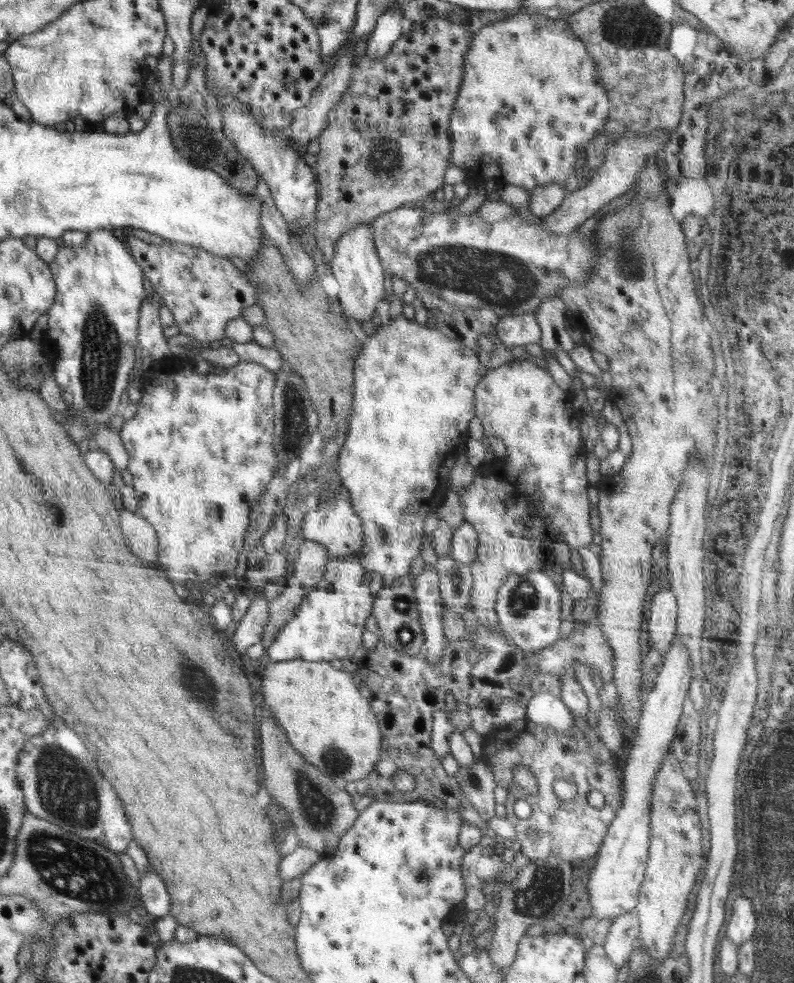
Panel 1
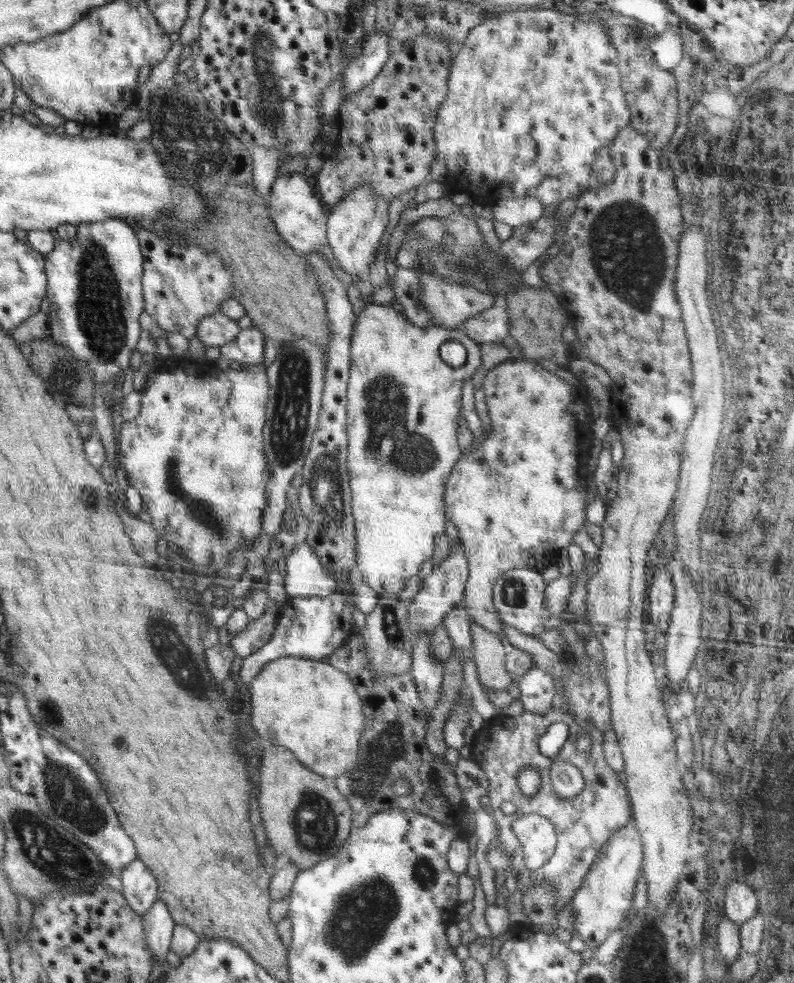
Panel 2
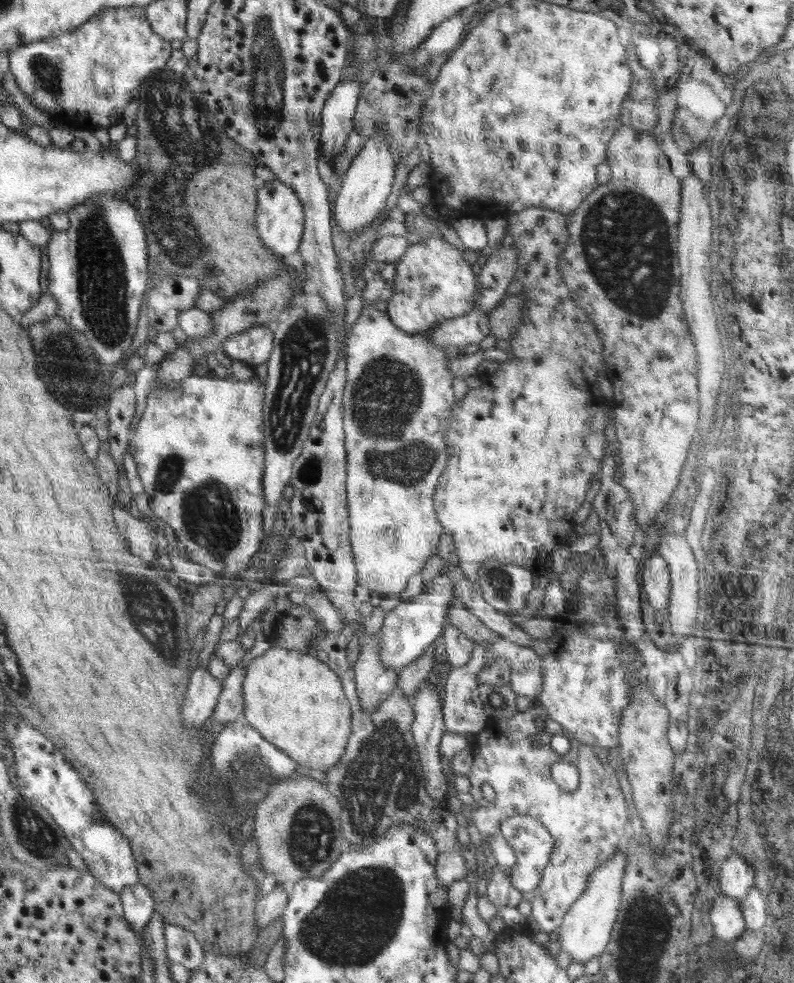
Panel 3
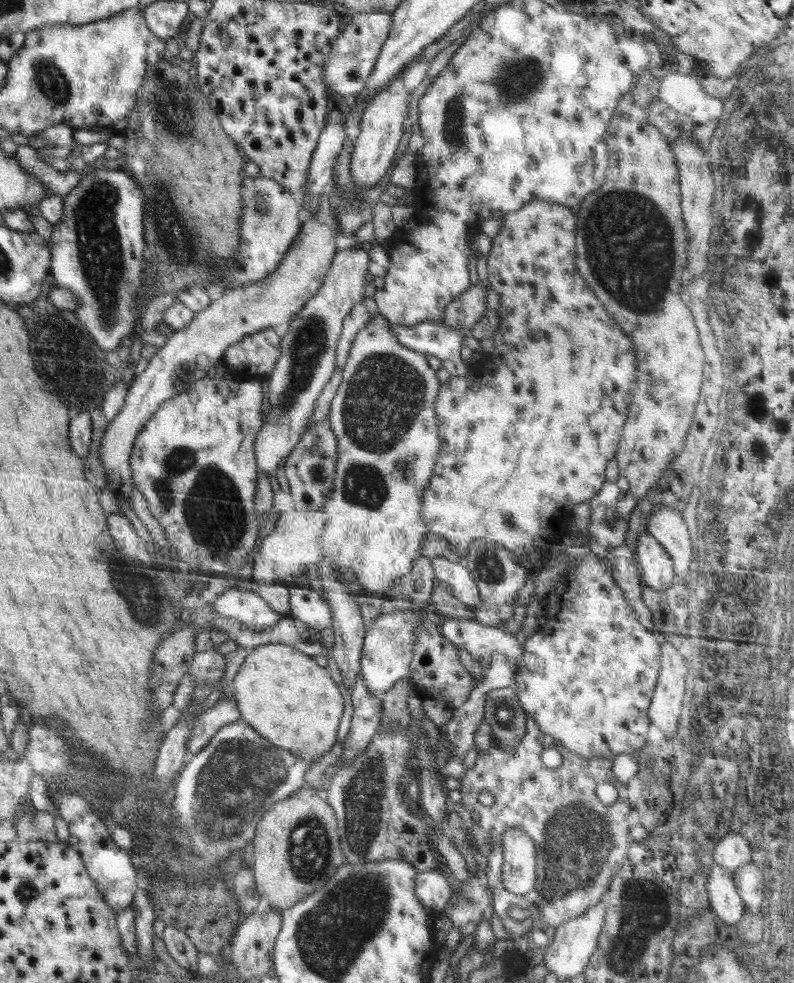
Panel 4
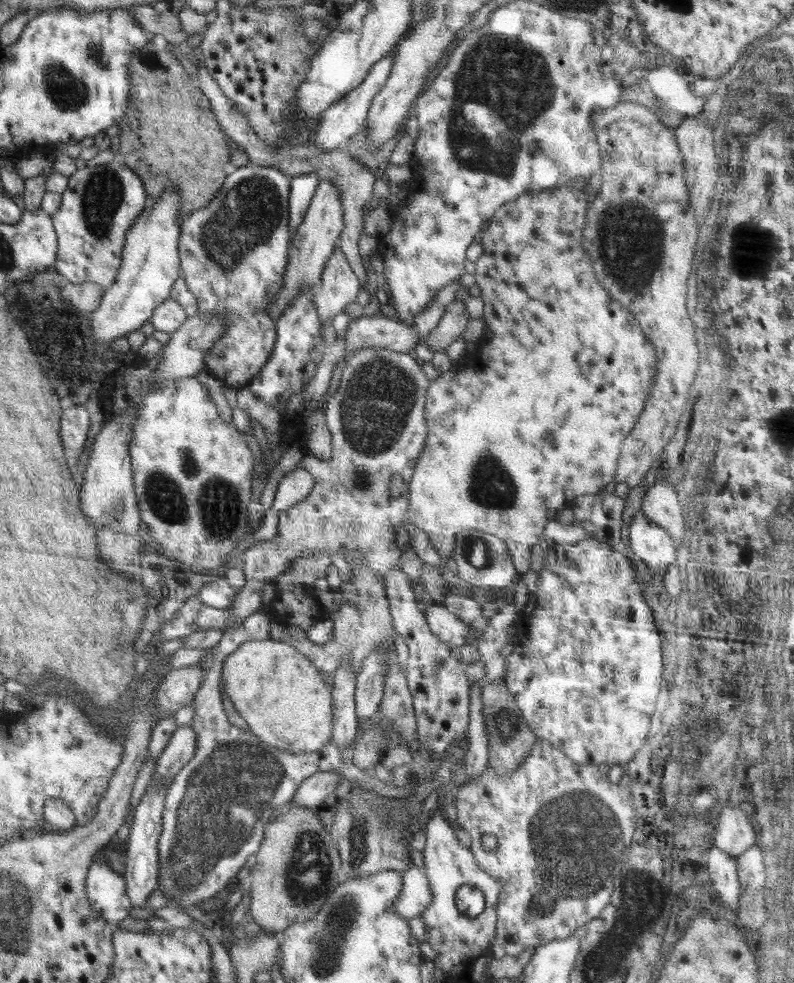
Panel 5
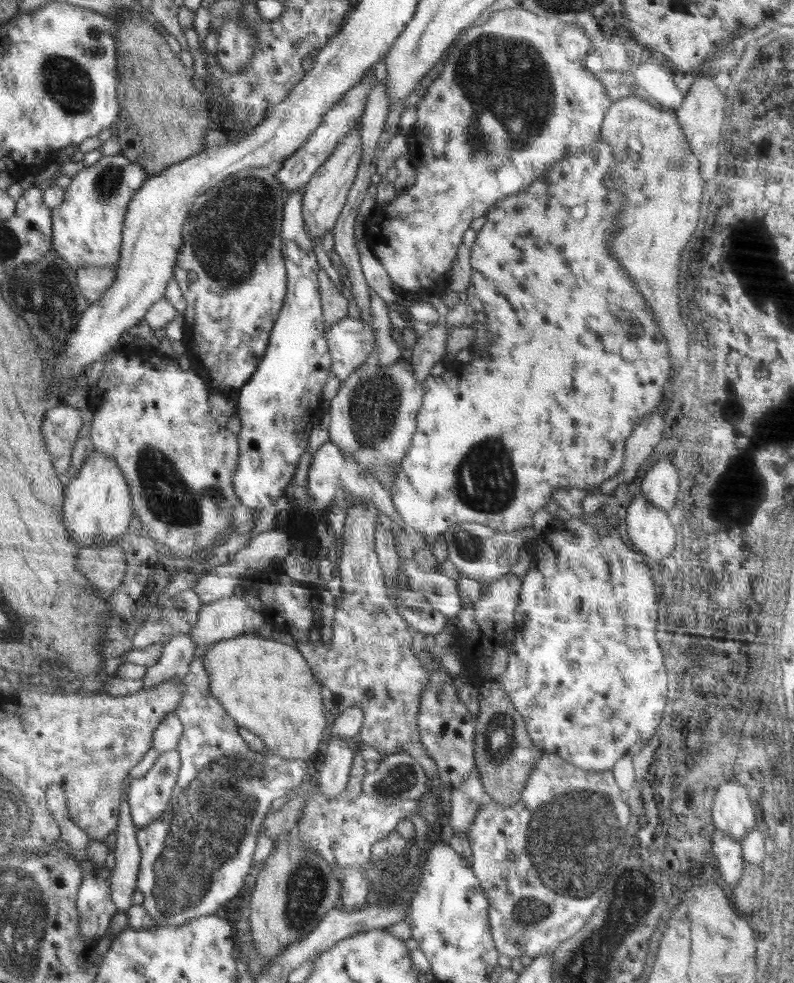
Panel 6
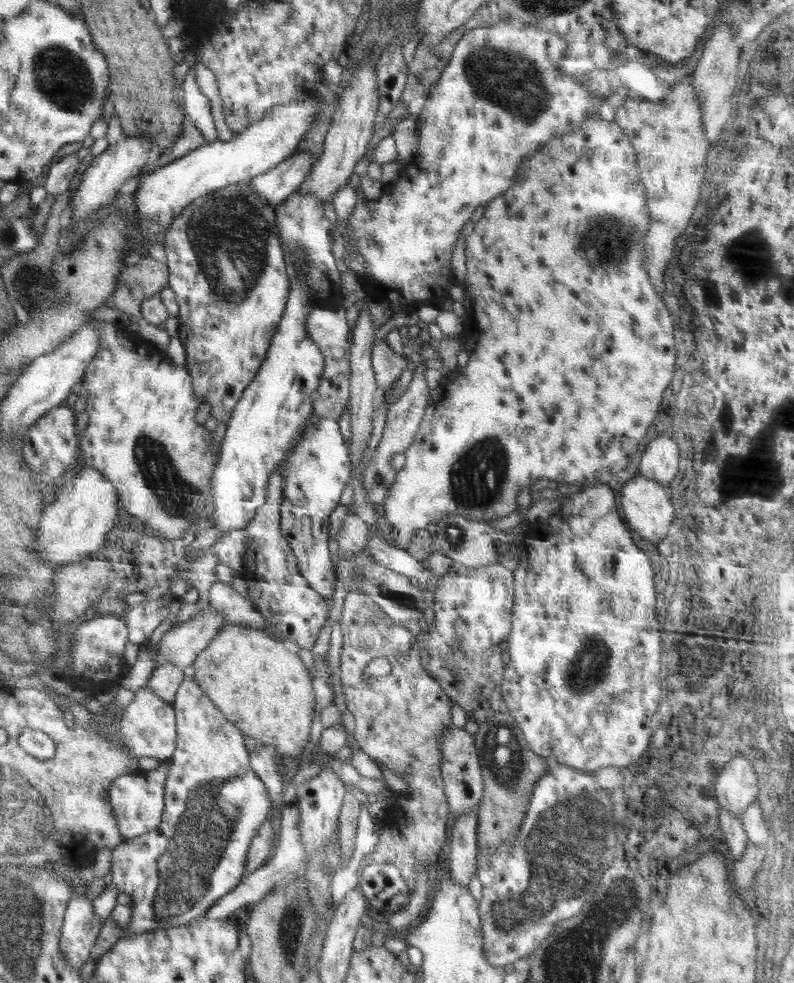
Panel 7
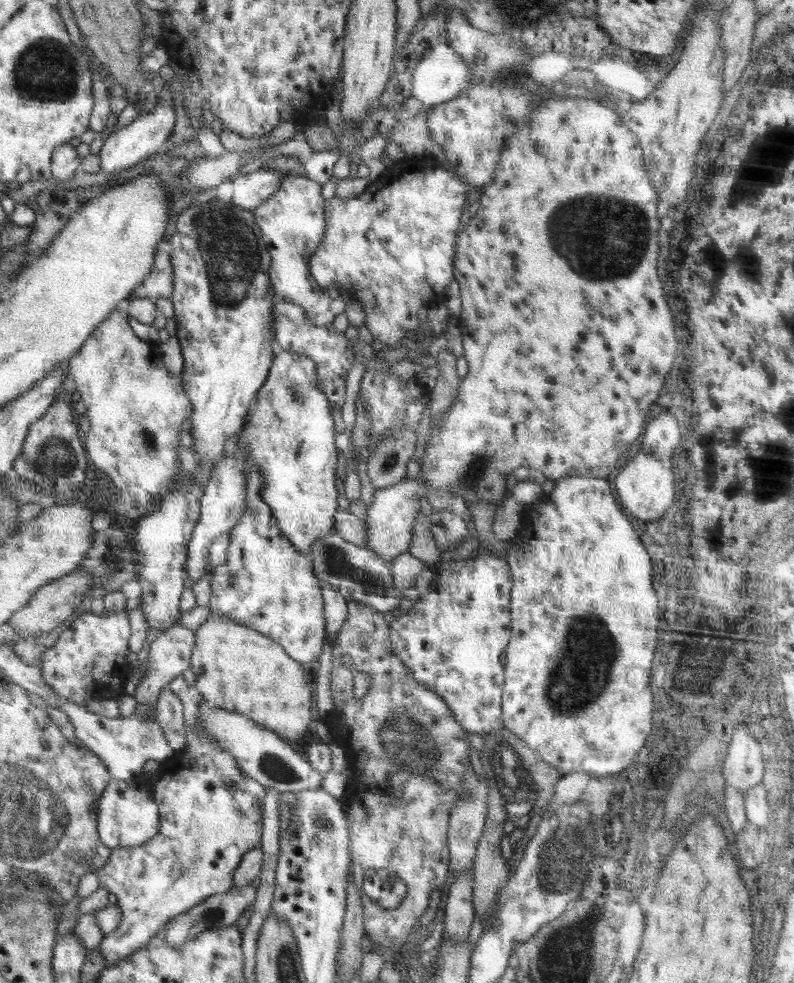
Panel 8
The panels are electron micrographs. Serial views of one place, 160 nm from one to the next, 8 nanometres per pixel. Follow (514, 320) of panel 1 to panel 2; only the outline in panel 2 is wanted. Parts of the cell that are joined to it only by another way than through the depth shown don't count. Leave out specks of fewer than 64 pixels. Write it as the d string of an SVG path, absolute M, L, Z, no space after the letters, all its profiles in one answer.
M493 304L465 320L459 329L479 346L483 343L501 344L509 335L509 318L502 304Z

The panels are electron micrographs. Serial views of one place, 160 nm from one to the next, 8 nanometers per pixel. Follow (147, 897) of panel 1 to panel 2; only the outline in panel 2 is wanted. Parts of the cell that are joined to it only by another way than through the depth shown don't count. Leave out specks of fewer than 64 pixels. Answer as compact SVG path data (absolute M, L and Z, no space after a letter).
M159 898L143 916L148 947L158 964L168 964L166 956L172 946L173 928L177 925L174 917L166 903Z

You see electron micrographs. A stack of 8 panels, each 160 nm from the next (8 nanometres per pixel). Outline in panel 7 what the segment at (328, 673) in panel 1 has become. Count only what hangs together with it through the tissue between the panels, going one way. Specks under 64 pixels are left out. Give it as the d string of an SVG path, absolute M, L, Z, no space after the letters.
M228 625L210 642L210 646L201 652L192 664L194 681L212 701L226 719L232 720L246 738L273 748L277 753L286 755L291 760L300 755L310 738L310 724L314 712L314 690L312 676L308 674L302 660L284 648L284 644L276 642L270 634L250 627Z

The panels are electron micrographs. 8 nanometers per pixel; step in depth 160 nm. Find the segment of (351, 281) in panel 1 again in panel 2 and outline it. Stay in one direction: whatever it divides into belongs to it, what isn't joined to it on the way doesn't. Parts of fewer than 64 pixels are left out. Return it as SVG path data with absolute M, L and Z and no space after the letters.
M357 186L328 212L327 242L341 269L356 280L368 277L369 266L374 262L374 254L388 224L388 208L389 202L370 186Z

